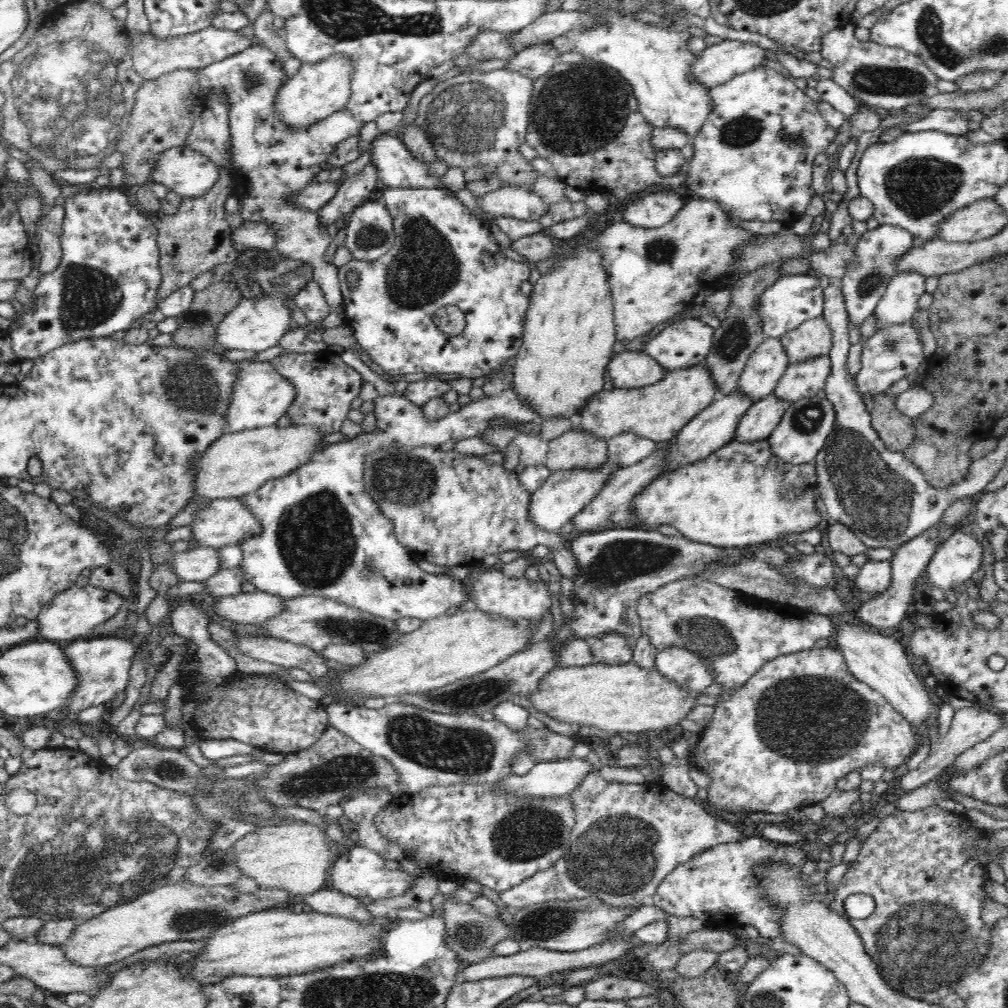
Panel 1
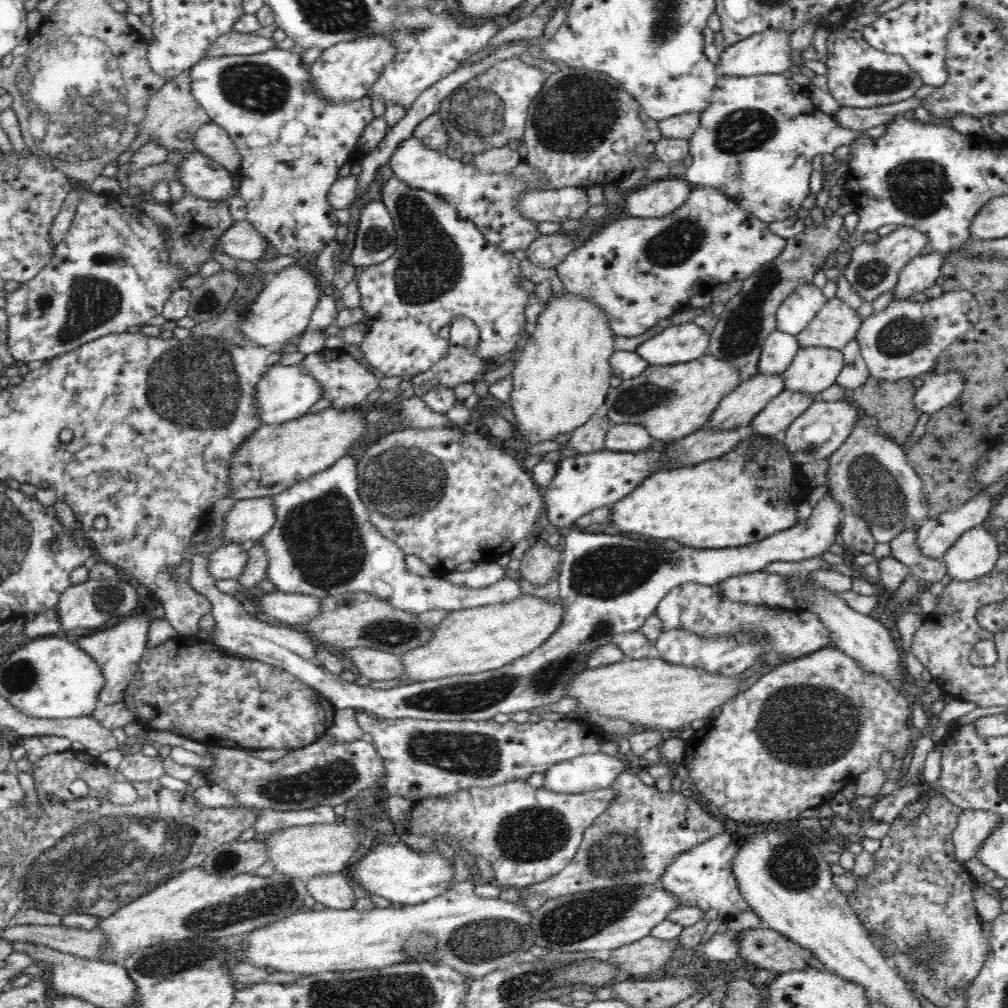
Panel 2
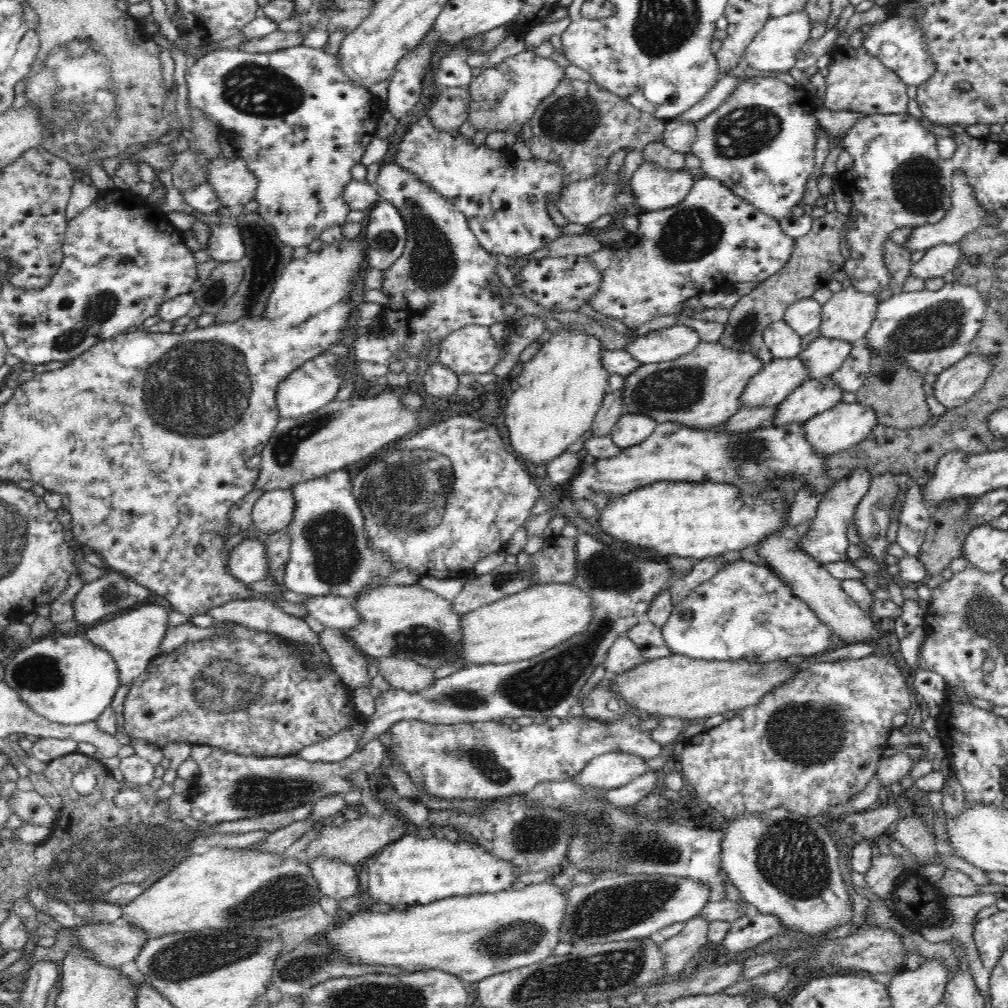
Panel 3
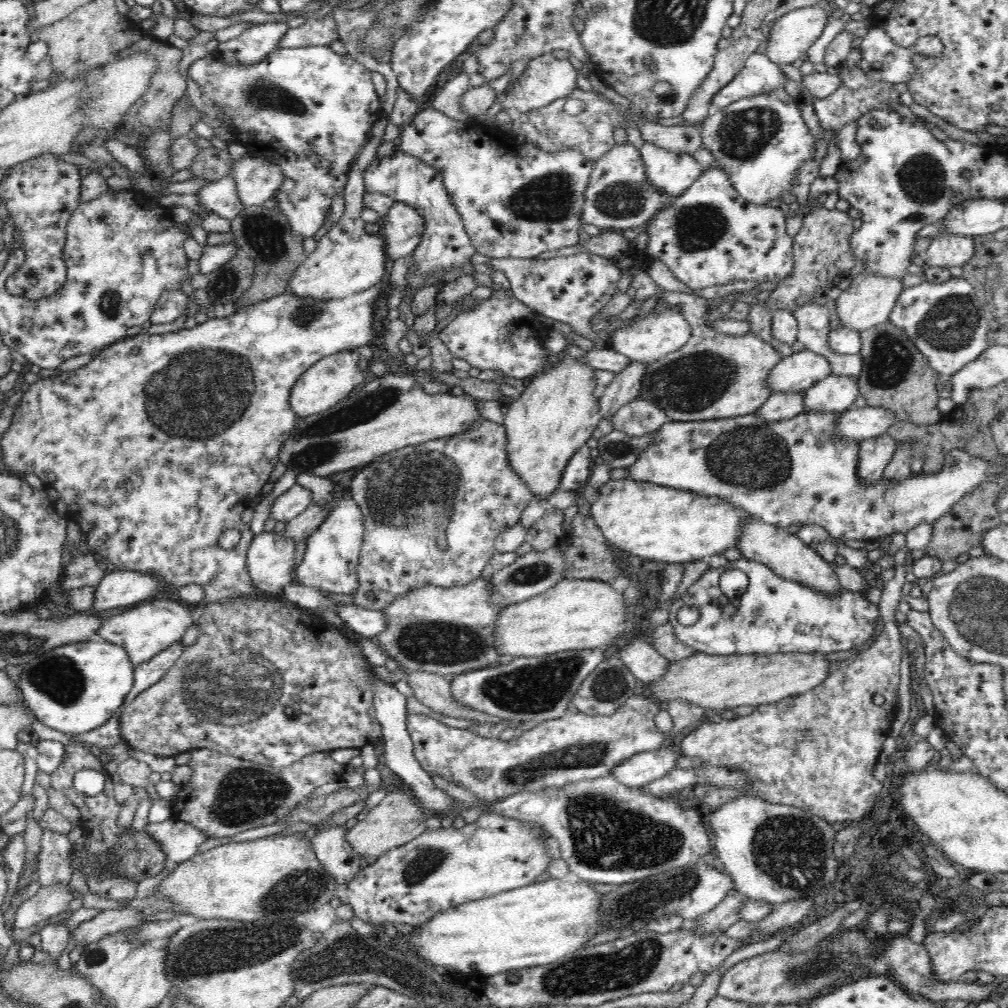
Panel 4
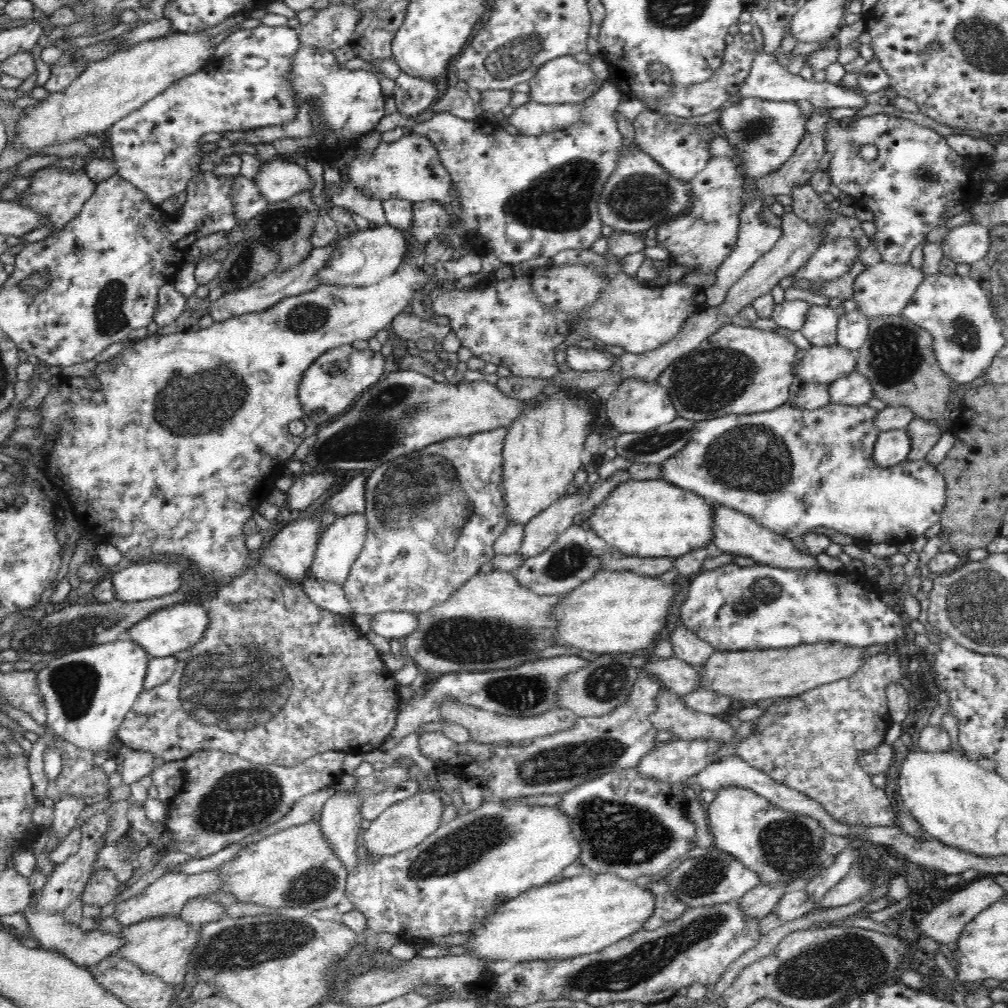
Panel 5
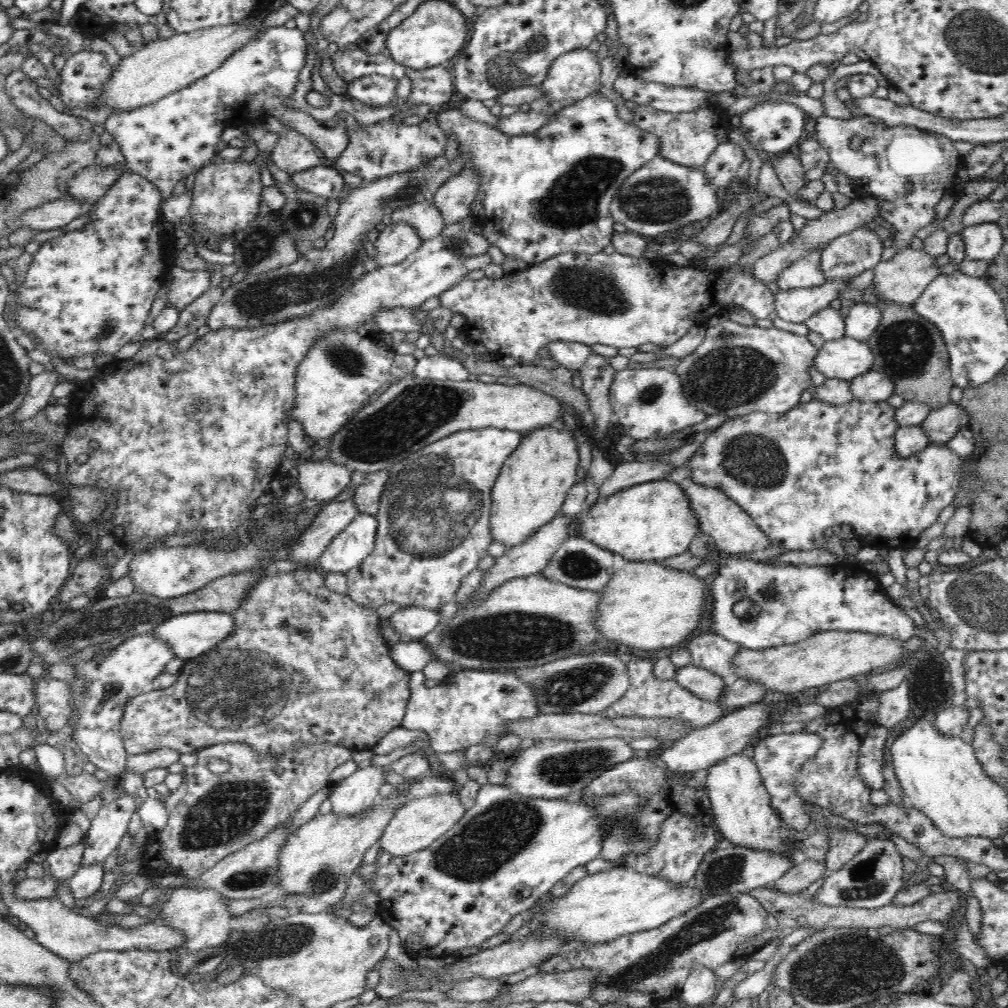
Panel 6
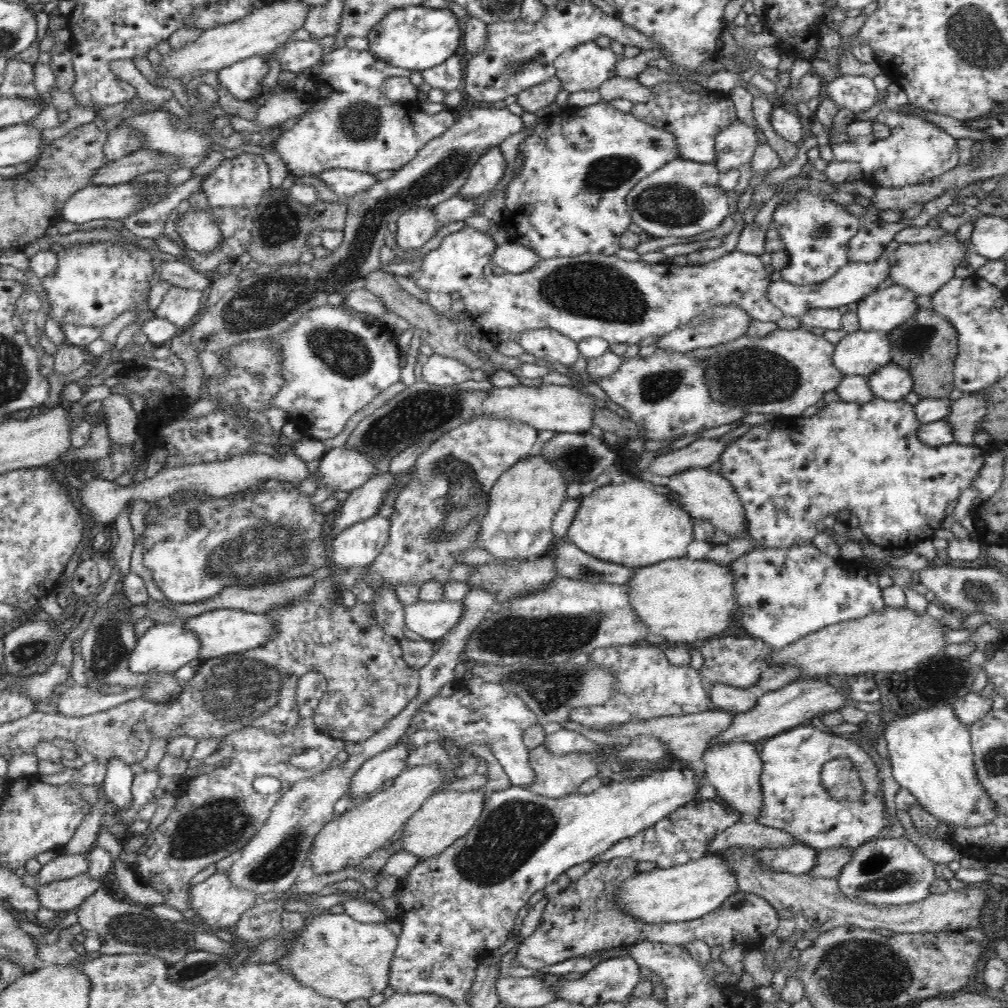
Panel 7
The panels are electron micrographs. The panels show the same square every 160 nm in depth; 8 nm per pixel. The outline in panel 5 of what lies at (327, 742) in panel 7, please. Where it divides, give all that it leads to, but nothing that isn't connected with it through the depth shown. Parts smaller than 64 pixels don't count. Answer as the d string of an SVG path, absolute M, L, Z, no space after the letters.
M220 750L194 752L185 759L182 770L182 776L186 778L186 787L183 787L167 806L166 828L168 833L173 834L174 851L190 854L192 858L204 858L278 822L306 794L332 787L338 782L343 775L341 765L345 756L344 752L321 752L288 768L277 764L254 764L241 756Z

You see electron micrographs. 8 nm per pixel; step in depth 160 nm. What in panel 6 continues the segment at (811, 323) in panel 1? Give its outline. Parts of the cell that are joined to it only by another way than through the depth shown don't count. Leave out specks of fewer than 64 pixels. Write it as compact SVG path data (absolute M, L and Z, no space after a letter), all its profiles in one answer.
M906 248L900 252L888 254L887 260L880 261L873 268L873 284L878 290L880 300L896 303L903 306L912 306L917 298L924 292L924 289L940 274L940 265L935 263L936 256L926 251Z

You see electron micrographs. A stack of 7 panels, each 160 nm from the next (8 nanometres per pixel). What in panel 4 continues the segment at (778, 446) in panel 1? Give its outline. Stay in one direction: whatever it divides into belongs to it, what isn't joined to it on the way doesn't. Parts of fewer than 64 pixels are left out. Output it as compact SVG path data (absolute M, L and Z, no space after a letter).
M870 405L843 410L835 432L850 440L863 441L885 434L886 429L895 423L894 411Z

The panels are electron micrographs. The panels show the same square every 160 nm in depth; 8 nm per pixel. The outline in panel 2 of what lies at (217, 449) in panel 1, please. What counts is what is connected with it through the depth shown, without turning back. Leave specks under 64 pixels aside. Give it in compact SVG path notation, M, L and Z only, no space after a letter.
M330 406L286 423L262 424L243 440L239 449L235 450L235 455L232 455L230 459L229 488L231 491L227 496L237 500L272 496L290 488L295 482L306 480L317 472L325 471L341 456L346 455L350 446L356 444L366 434L366 425L363 425L361 421L360 411L344 408L337 410Z

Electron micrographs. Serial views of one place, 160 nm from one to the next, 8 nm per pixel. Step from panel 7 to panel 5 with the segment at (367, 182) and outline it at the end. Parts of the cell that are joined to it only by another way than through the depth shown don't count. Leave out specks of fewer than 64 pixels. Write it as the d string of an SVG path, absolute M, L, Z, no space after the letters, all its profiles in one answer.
M280 155L268 161L268 164L260 165L253 181L260 194L270 203L286 203L294 194L311 190L312 185L312 177L306 169L284 160Z

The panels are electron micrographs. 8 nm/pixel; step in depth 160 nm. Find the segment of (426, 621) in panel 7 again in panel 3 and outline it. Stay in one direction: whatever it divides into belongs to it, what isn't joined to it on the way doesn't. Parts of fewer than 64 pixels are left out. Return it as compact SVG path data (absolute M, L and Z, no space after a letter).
M314 596L301 604L308 616L322 623L325 628L350 630L360 622L360 615L352 607L351 599L348 597Z

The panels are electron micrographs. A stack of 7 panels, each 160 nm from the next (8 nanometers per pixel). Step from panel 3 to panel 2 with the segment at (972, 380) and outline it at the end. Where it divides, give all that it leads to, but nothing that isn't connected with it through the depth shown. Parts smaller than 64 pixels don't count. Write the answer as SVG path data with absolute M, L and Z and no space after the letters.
M961 372L932 373L917 384L913 396L916 410L924 414L932 414L937 410L950 406L962 396L965 388L965 376Z

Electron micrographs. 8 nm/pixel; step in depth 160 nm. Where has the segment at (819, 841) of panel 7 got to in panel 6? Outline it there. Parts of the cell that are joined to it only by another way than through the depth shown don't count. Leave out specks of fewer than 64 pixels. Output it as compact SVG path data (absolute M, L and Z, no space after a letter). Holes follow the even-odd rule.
M810 732L782 733L767 735L754 745L753 760L757 764L759 773L762 775L764 786L770 795L770 804L780 819L796 829L804 832L808 826L813 826L805 811L807 802L795 791L795 774L799 768L816 756L816 751L822 746L824 739ZM830 828L826 834L830 840L830 848L824 860L828 875L842 870L850 859L862 852L868 842L862 833L842 832L837 828Z

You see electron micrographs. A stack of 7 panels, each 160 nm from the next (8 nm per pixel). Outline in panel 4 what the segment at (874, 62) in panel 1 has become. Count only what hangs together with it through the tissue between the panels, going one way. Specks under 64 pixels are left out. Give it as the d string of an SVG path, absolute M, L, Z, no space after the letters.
M842 62L836 67L838 68L840 81L842 81L840 88L832 92L827 98L816 99L814 102L817 118L824 131L833 130L838 132L844 126L847 126L850 122L857 121L868 112L873 112L874 110L895 111L896 106L901 104L901 94L894 88L894 84L871 80L858 64L854 68L850 68L848 64Z

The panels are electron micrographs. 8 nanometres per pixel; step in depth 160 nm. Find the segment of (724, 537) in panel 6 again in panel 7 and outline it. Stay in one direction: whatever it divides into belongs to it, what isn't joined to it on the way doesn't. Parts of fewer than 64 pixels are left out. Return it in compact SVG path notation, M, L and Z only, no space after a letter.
M707 467L688 468L684 472L670 476L670 481L666 487L670 491L671 499L690 513L693 519L707 520L716 531L727 532L731 538L750 537L744 505L730 481L720 476L720 473L710 471Z

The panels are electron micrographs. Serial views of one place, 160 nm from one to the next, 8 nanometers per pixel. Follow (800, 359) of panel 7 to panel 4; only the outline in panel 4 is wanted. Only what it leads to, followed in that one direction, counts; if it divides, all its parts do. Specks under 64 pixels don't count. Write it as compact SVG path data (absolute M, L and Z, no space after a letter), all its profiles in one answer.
M625 252L618 254L615 257L611 257L610 259L618 269L628 269L628 273L634 275L632 287L636 289L631 304L617 315L615 320L633 319L642 302L648 297L655 295L658 301L665 300L665 302L669 302L671 306L677 306L692 327L691 337L680 350L668 354L665 358L651 363L646 367L643 379L641 380L639 398L643 398L662 408L670 421L692 422L727 419L728 417L752 414L768 400L768 397L772 393L774 393L767 387L767 378L771 370L776 365L779 365L782 362L782 358L784 358L778 353L774 342L764 342L755 334L728 335L715 331L711 326L706 325L706 320L704 320L704 316L708 312L706 303L710 300L698 297L694 292L689 294L677 291L667 291L661 288L652 280L646 270L637 268L633 256L627 255Z

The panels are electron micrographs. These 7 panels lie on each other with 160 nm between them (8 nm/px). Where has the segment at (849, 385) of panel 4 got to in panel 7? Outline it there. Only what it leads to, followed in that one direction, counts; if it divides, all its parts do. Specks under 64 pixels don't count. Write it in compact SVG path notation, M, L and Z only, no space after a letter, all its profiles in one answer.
M890 363L873 372L868 384L875 398L897 401L912 390L913 378L907 370Z

